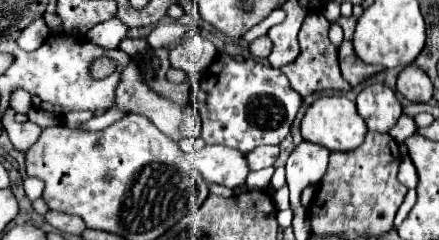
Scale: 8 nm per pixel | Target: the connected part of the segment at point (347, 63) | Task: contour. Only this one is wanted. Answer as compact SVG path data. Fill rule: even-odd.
M344 40L344 42L340 44L338 52L340 52L340 70L342 70L342 76L344 76L344 80L348 80L352 86L358 86L358 84L362 84L364 80L368 80L368 78L372 78L374 74L378 74L378 72L384 70L382 66L372 66L372 64L362 62L362 60L356 56L356 52L354 52L352 42L348 42L348 40Z

